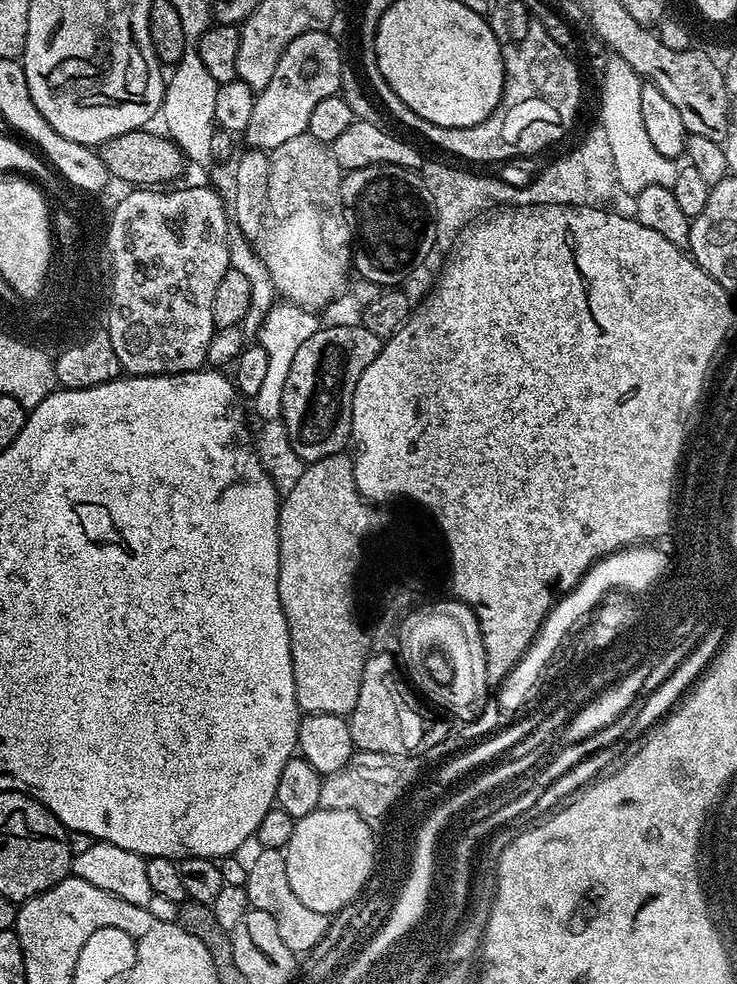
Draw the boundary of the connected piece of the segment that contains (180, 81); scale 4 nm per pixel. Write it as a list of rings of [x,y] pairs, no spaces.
[[[195,50],[185,51],[179,65],[171,69],[164,85],[164,100],[160,104],[159,115],[164,116],[167,135],[185,152],[187,159],[204,166],[213,163],[210,141],[218,131],[214,118],[214,94],[218,85],[202,66]]]

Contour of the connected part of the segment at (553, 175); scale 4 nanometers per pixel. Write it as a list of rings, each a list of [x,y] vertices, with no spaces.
[[[597,103],[592,126],[588,134],[583,138],[576,150],[556,159],[550,163],[536,178],[534,182],[529,181],[523,184],[516,184],[512,192],[528,192],[528,200],[568,200],[575,204],[608,204],[610,198],[610,184],[619,184],[627,194],[635,196],[633,188],[628,188],[624,180],[620,180],[620,168],[616,168],[616,152],[612,152],[612,140],[608,140],[608,124],[604,124],[604,106]]]

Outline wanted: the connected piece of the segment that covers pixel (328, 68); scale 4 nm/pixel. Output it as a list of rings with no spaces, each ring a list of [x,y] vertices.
[[[328,30],[307,32],[294,38],[294,42],[282,50],[282,58],[278,58],[278,67],[270,82],[256,92],[250,126],[246,126],[242,134],[248,148],[271,150],[290,138],[307,133],[310,113],[318,107],[318,102],[341,91],[340,75],[344,72],[344,60],[340,57],[340,44],[332,34]]]

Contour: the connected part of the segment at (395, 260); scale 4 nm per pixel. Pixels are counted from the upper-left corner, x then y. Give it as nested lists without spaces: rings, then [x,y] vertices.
[[[375,164],[344,172],[340,203],[352,211],[355,240],[350,260],[354,268],[356,264],[358,276],[381,286],[403,285],[436,234],[434,202],[419,171]]]

